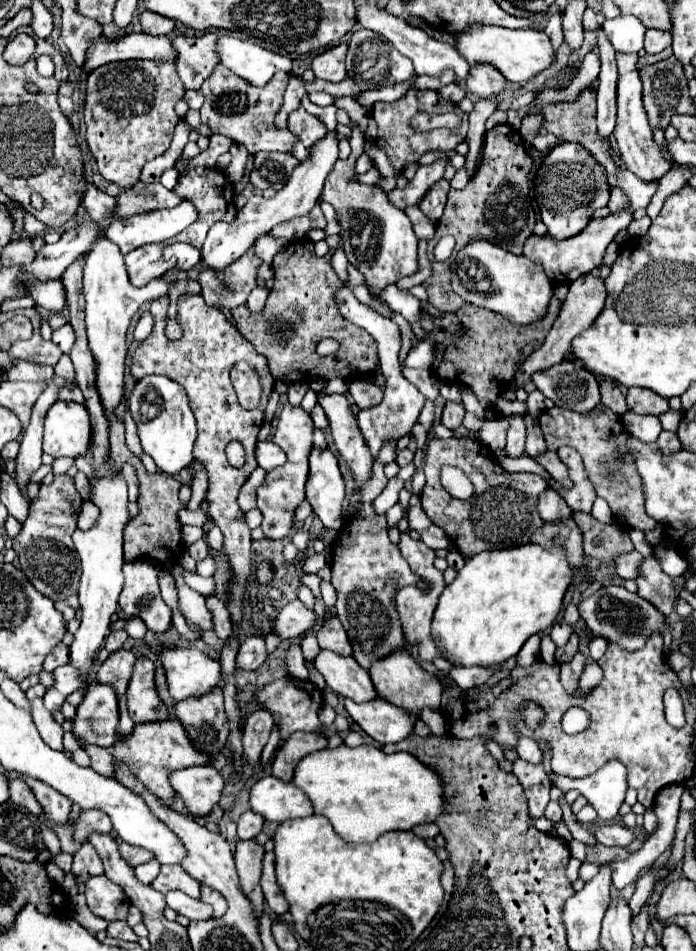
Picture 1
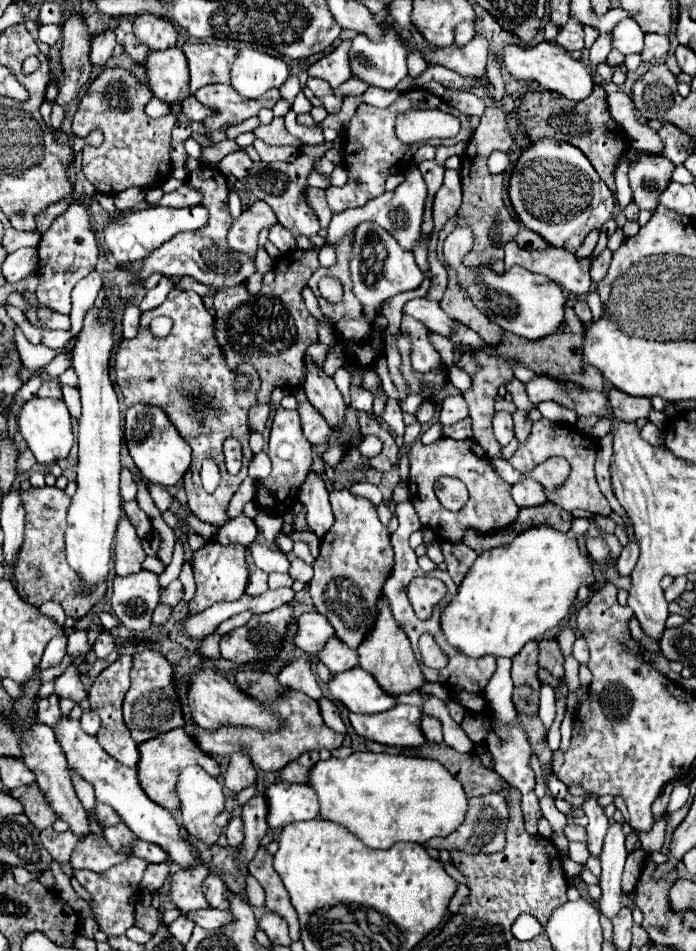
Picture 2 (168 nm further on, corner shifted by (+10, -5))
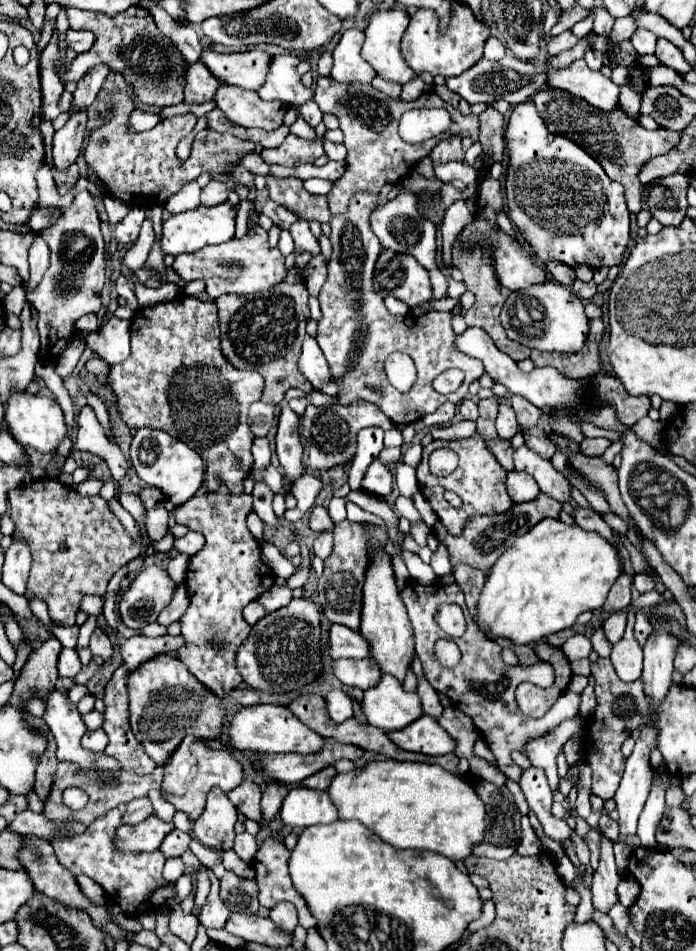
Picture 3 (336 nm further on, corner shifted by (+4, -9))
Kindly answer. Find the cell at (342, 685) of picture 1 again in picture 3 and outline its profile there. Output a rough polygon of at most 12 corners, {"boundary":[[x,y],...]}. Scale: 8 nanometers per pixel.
{"boundary":[[392,675],[366,689],[366,721],[384,731],[424,715],[418,693]]}

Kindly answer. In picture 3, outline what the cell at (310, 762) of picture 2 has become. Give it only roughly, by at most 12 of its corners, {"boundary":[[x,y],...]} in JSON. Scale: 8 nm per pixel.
{"boundary":[[324,767],[306,777],[300,785],[310,789],[328,789],[336,775],[334,767]]}

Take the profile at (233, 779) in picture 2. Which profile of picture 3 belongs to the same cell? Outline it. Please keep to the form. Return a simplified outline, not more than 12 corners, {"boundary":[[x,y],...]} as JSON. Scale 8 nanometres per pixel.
{"boundary":[[240,783],[228,793],[236,809],[254,821],[260,815],[260,787]]}

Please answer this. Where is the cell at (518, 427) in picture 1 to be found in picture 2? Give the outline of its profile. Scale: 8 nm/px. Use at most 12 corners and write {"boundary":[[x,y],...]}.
{"boundary":[[496,411],[492,419],[494,437],[508,445],[514,437],[512,415]]}

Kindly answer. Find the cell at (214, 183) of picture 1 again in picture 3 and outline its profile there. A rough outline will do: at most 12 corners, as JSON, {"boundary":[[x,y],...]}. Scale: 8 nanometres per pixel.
{"boundary":[[248,221],[244,237],[176,255],[184,281],[212,299],[266,291],[286,277],[284,257]]}

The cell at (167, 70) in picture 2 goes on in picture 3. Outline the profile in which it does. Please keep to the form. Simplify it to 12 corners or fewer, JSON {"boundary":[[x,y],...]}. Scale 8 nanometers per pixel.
{"boundary":[[204,63],[188,65],[184,103],[212,101],[218,85]]}

